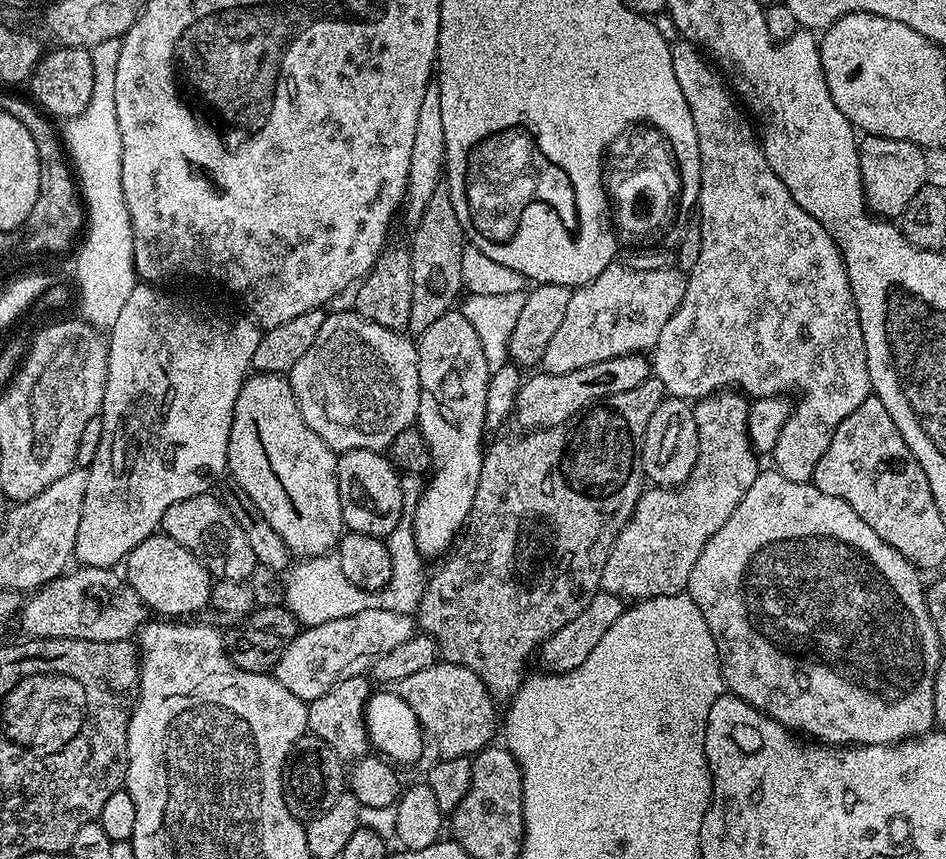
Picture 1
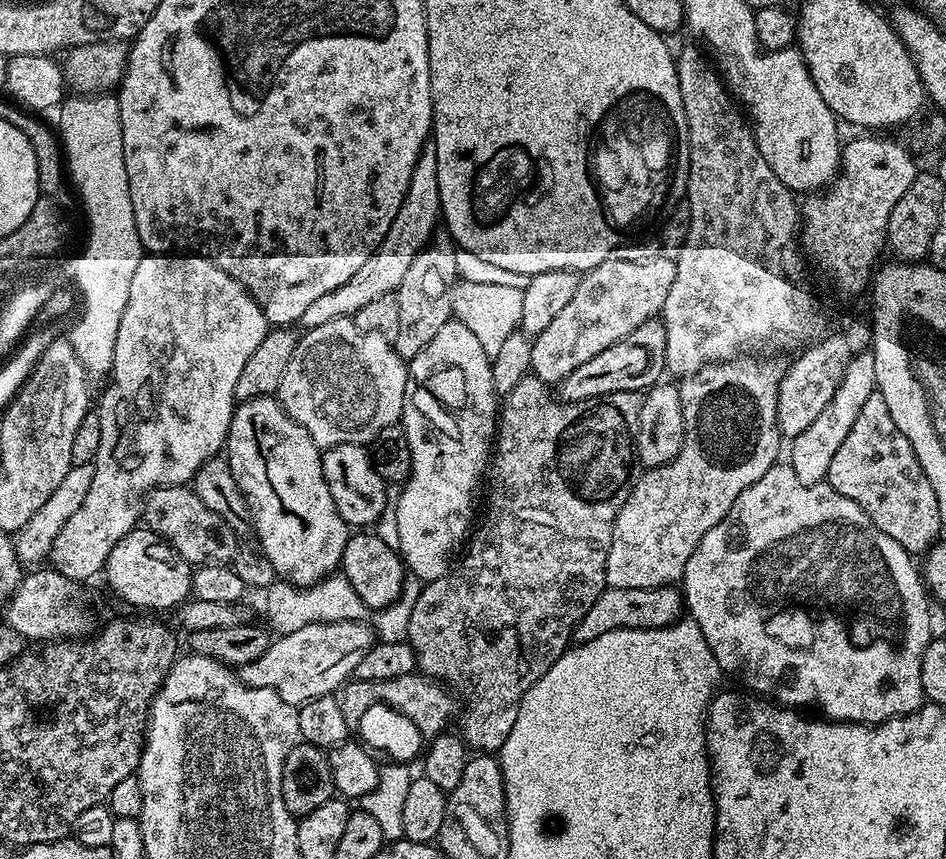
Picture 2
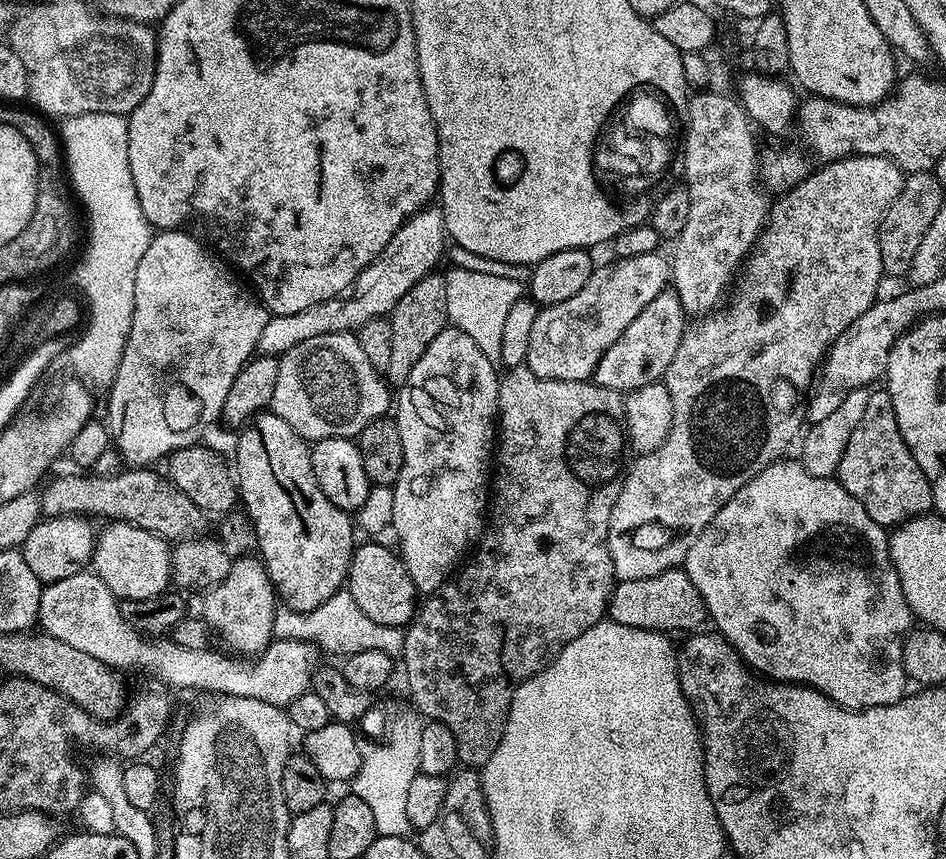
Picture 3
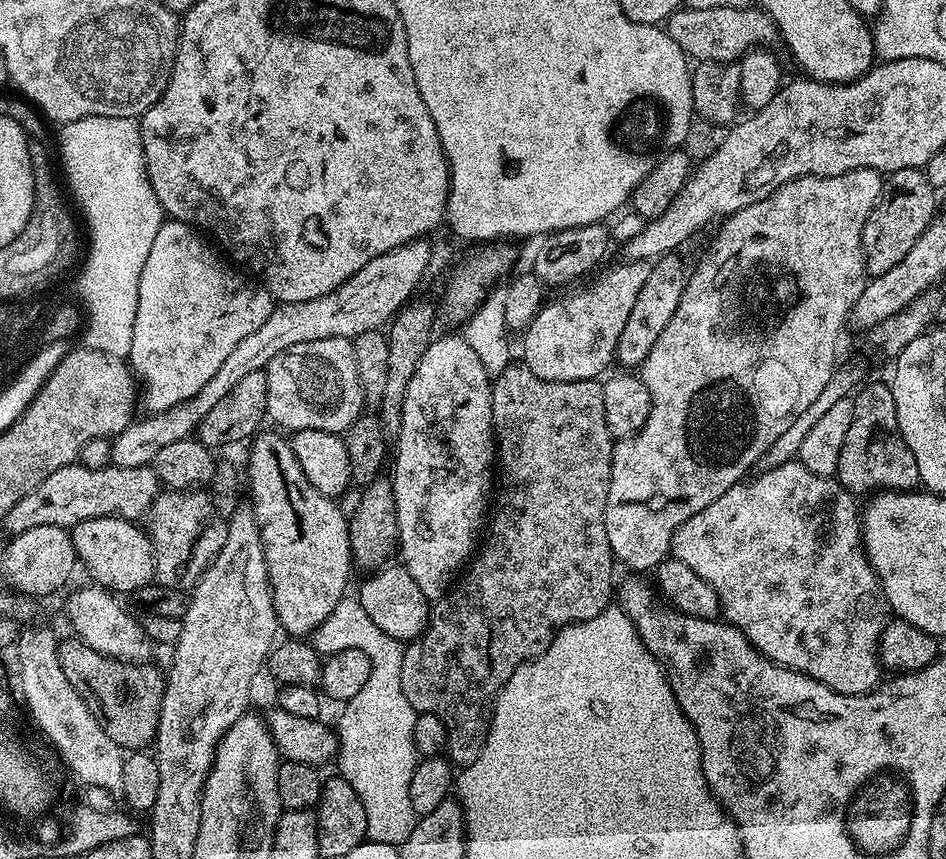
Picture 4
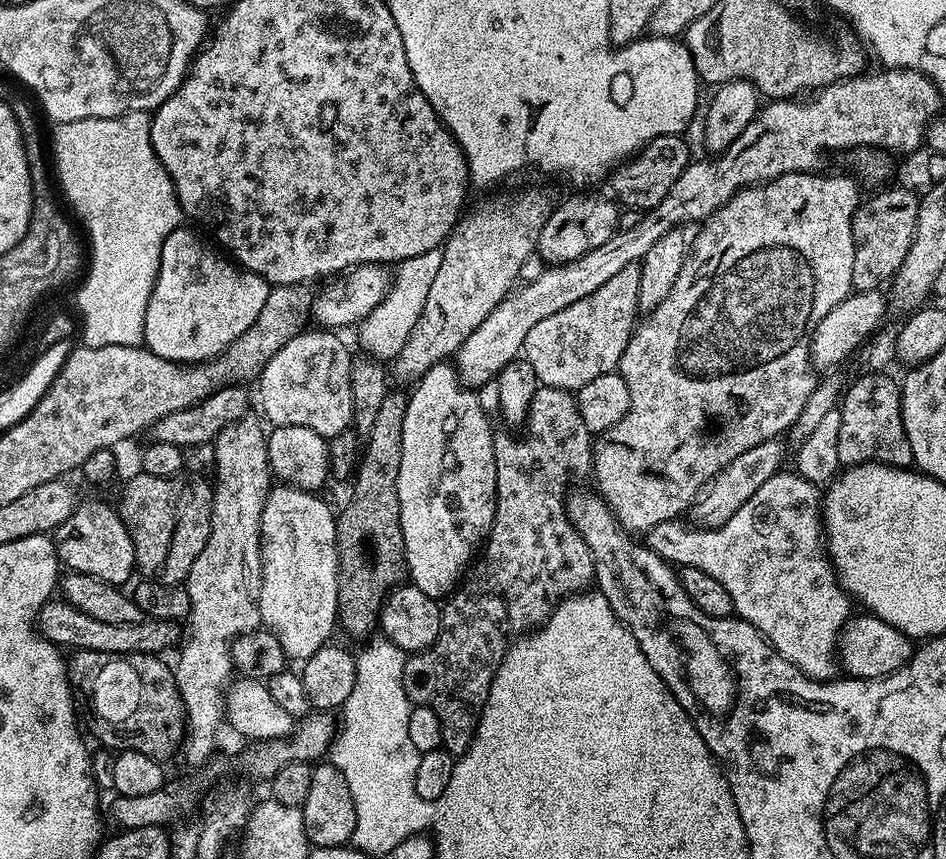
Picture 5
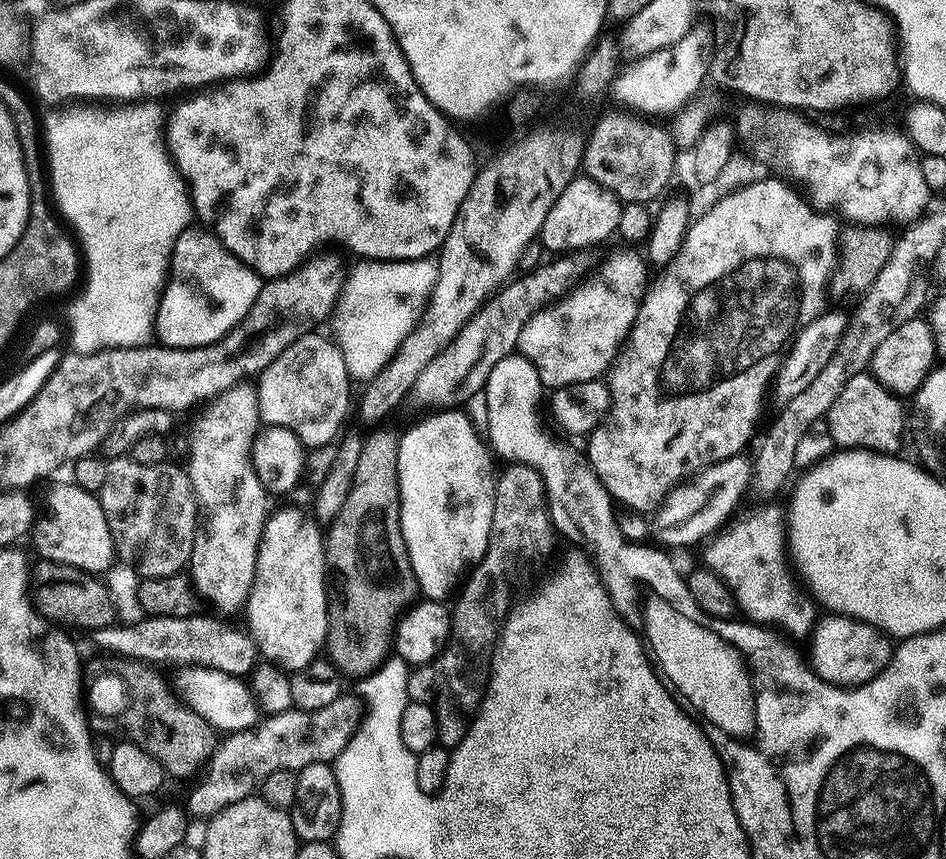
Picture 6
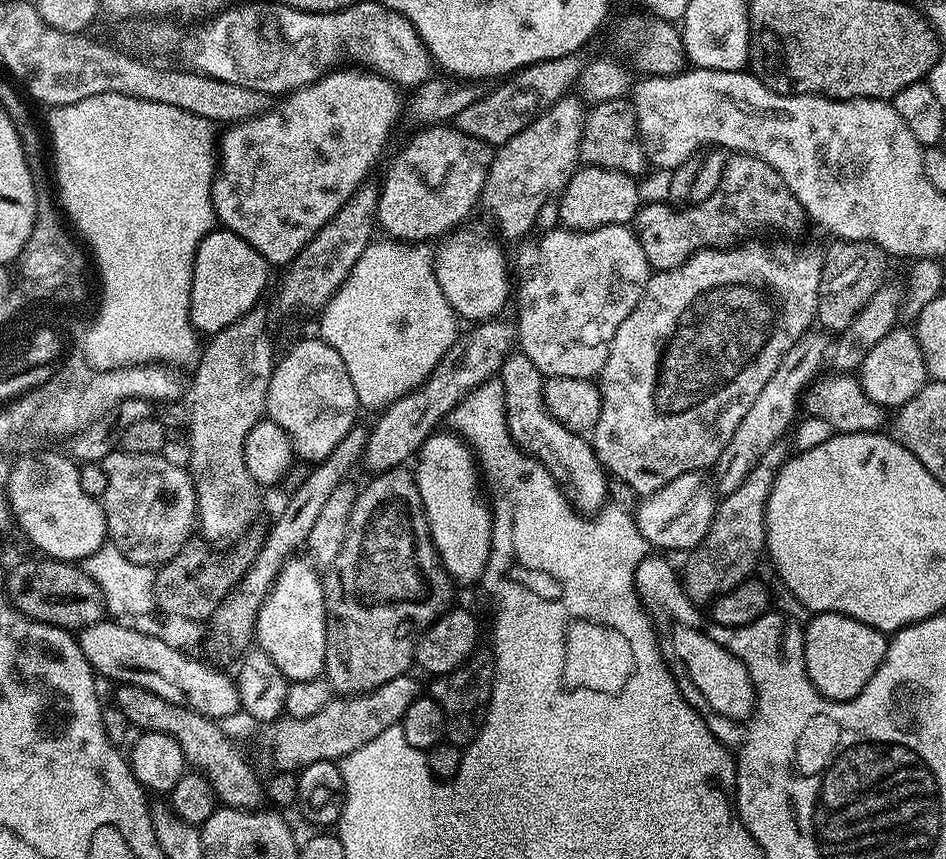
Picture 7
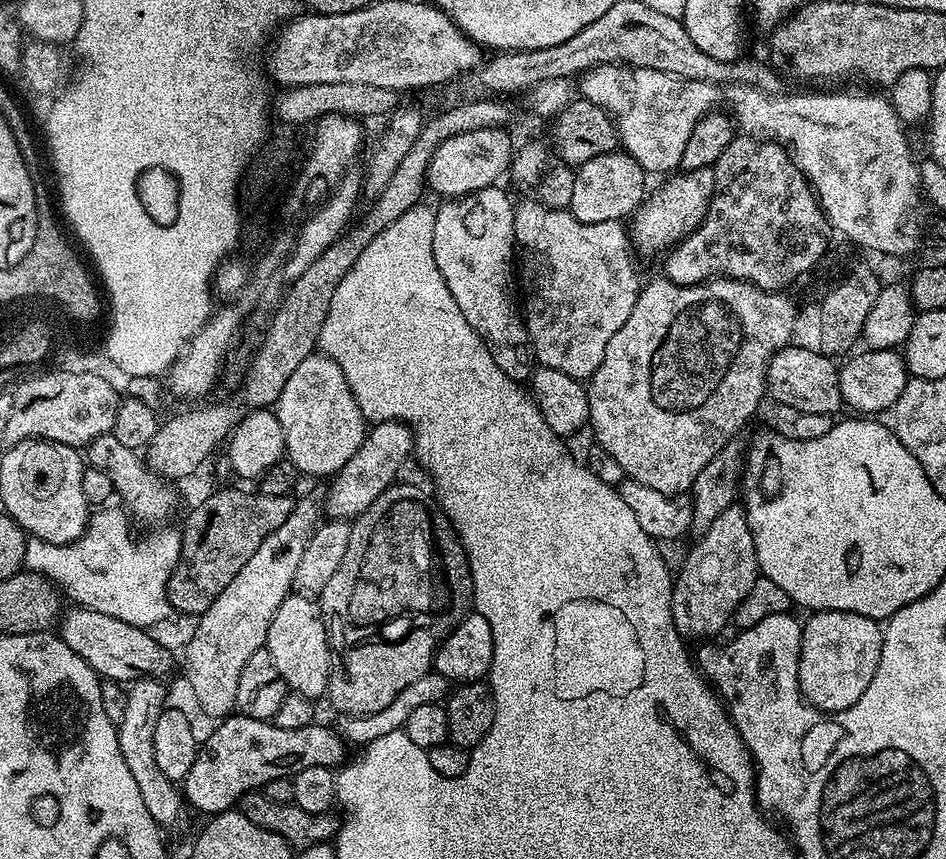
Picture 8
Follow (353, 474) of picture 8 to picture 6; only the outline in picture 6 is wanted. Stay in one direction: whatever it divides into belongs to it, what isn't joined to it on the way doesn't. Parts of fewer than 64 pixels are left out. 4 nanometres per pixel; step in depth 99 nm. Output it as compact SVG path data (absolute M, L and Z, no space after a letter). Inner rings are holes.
M564 256L541 263L535 270L538 273L536 280L527 280L523 274L517 275L509 279L495 295L485 300L481 308L462 326L460 333L436 355L434 362L430 362L430 366L426 366L422 374L418 374L418 382L414 382L410 393L411 403L416 403L420 408L428 408L424 410L452 410L457 406L467 405L472 397L481 395L484 383L490 378L490 370L494 370L494 366L498 366L502 358L517 351L516 343L522 334L522 326L526 326L526 322L539 308L547 307L571 287L570 280L576 274L576 266L570 260L573 259Z

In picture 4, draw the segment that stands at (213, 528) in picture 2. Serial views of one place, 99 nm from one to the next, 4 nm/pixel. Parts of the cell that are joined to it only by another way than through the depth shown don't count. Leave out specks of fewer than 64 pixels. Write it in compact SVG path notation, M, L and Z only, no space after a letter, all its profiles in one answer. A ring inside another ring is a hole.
M79 462L67 464L62 466L62 470L54 470L42 486L34 486L22 502L14 502L12 509L2 517L2 524L8 534L21 536L26 530L35 530L38 526L58 526L70 530L78 522L107 516L140 522L147 517L161 491L160 480L150 466L109 466L102 470L90 470Z

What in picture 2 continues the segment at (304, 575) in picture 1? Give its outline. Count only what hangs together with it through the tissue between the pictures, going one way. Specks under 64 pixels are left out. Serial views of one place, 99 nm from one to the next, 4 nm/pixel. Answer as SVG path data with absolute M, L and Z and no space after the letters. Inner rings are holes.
M333 574L319 580L309 588L295 588L286 581L277 579L269 585L264 596L264 616L267 627L273 633L283 634L302 630L302 626L311 624L329 624L330 622L346 622L347 620L358 620L361 622L370 621L370 627L377 637L383 642L398 642L404 640L408 635L410 626L410 610L414 610L414 602L418 598L422 581L411 574L405 575L404 588L400 596L390 606L377 608L375 611L354 594L354 586L342 574ZM372 616L372 620L370 619Z

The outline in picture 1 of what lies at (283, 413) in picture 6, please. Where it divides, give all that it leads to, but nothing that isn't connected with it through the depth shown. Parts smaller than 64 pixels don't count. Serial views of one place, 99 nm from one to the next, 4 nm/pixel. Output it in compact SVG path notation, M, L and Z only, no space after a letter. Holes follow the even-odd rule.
M355 310L336 312L333 316L331 313L325 315L322 330L318 330L318 338L314 338L314 346L310 346L310 350L306 350L306 354L294 362L290 383L298 410L306 426L310 426L310 430L314 430L314 434L318 434L318 438L322 438L322 442L326 442L333 452L388 450L402 430L416 424L420 405L418 354L416 344L407 338L403 331L376 325Z

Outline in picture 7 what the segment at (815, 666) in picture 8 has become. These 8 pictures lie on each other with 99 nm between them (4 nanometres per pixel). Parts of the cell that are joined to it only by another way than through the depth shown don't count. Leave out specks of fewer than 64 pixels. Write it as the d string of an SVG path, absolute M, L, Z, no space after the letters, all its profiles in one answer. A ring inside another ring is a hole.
M817 612L811 619L803 625L804 661L810 682L828 700L852 700L874 678L874 670L878 670L888 649L889 637L840 612Z

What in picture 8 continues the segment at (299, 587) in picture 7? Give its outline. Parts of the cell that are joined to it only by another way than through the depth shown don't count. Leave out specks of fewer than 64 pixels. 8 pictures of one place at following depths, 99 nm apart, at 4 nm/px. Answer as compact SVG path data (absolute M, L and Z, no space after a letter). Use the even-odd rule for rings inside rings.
M289 594L270 622L266 647L278 666L278 674L282 674L291 691L309 698L323 697L327 693L332 649L328 647L328 631L324 629L324 617L315 599L304 594Z

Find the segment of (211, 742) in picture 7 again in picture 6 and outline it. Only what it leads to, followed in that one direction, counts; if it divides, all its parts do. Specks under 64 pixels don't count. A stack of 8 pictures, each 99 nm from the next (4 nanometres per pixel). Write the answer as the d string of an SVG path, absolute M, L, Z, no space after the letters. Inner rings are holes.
M128 662L125 668L108 668L101 676L91 677L86 688L86 700L91 711L117 724L127 739L154 754L172 776L192 776L203 769L215 755L218 733L176 695L175 691L142 662Z

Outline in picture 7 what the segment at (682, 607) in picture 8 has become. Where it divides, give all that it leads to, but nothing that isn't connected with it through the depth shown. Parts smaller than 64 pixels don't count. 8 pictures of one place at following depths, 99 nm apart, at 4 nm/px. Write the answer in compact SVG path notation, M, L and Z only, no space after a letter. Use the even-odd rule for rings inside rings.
M780 442L770 446L770 450L762 454L758 466L754 466L754 470L746 474L742 486L738 486L734 494L723 497L717 503L706 538L702 538L700 545L687 553L688 561L684 564L684 572L682 568L682 583L684 592L697 605L707 605L717 596L749 579L755 573L752 571L760 556L762 560L765 555L768 535L764 525L764 511L768 505L770 490L774 486L774 478L790 455L789 449L784 449L783 446Z

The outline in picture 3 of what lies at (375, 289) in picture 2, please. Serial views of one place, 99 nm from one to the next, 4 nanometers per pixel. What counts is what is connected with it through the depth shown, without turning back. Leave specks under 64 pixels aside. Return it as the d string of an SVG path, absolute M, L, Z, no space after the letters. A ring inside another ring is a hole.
M421 208L392 235L390 242L386 242L386 250L382 250L380 257L370 267L361 270L360 277L347 294L318 306L310 306L310 310L298 310L298 314L269 315L266 327L262 330L262 338L258 338L256 352L279 358L298 342L306 342L306 338L314 338L318 334L356 332L372 319L387 317L402 294L406 294L414 282L429 275L445 252L443 208Z

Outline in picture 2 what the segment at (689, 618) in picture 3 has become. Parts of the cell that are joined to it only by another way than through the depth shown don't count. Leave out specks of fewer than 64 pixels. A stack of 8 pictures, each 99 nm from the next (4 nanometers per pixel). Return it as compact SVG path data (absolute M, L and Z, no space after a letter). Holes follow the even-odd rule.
M667 584L657 588L609 588L586 610L578 622L574 636L581 644L590 642L610 630L619 628L665 628L676 623L686 612L684 593L679 587Z

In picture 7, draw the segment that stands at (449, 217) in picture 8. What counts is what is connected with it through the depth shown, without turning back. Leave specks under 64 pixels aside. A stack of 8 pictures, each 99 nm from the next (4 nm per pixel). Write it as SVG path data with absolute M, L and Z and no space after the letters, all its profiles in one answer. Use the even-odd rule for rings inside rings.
M468 226L445 235L439 244L440 249L437 247L434 252L436 277L438 278L438 286L453 312L456 313L457 317L464 319L465 316L466 319L472 320L468 322L497 319L503 313L500 311L508 304L508 296L510 300L510 264L509 261L508 264L504 261L503 250L490 237L483 236L480 232L471 232ZM519 350L509 352L498 373L504 391L504 413L512 440L522 452L539 460L560 484L572 507L581 514L595 514L605 507L610 477L601 466L596 451L581 433L562 426L550 414L544 401L544 381L538 366Z

